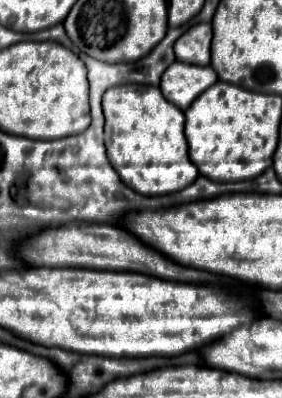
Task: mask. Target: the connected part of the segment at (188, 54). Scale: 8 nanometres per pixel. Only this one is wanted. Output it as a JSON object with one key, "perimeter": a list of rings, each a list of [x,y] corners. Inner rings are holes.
{"perimeter":[[[197,23],[189,27],[175,41],[175,57],[183,63],[209,65],[209,45],[211,45],[211,25]]]}

